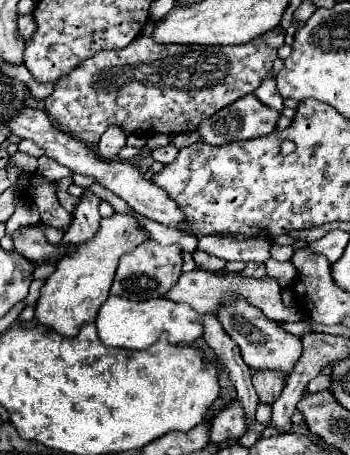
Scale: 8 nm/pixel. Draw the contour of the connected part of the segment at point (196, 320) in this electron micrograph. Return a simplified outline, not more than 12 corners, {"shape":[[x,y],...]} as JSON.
{"shape":[[109,294],[95,324],[103,344],[145,350],[191,344],[201,314],[167,298]]}

